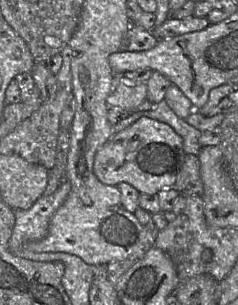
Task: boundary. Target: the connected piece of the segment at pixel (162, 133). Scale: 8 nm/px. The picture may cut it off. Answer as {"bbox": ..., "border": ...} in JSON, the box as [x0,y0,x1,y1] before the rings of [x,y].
{"bbox":[93,117,185,195],"border":[[[142,117],[122,131],[114,132],[97,150],[93,173],[103,184],[116,186],[125,182],[139,193],[154,195],[175,185],[185,156],[184,141],[170,125]]]}

